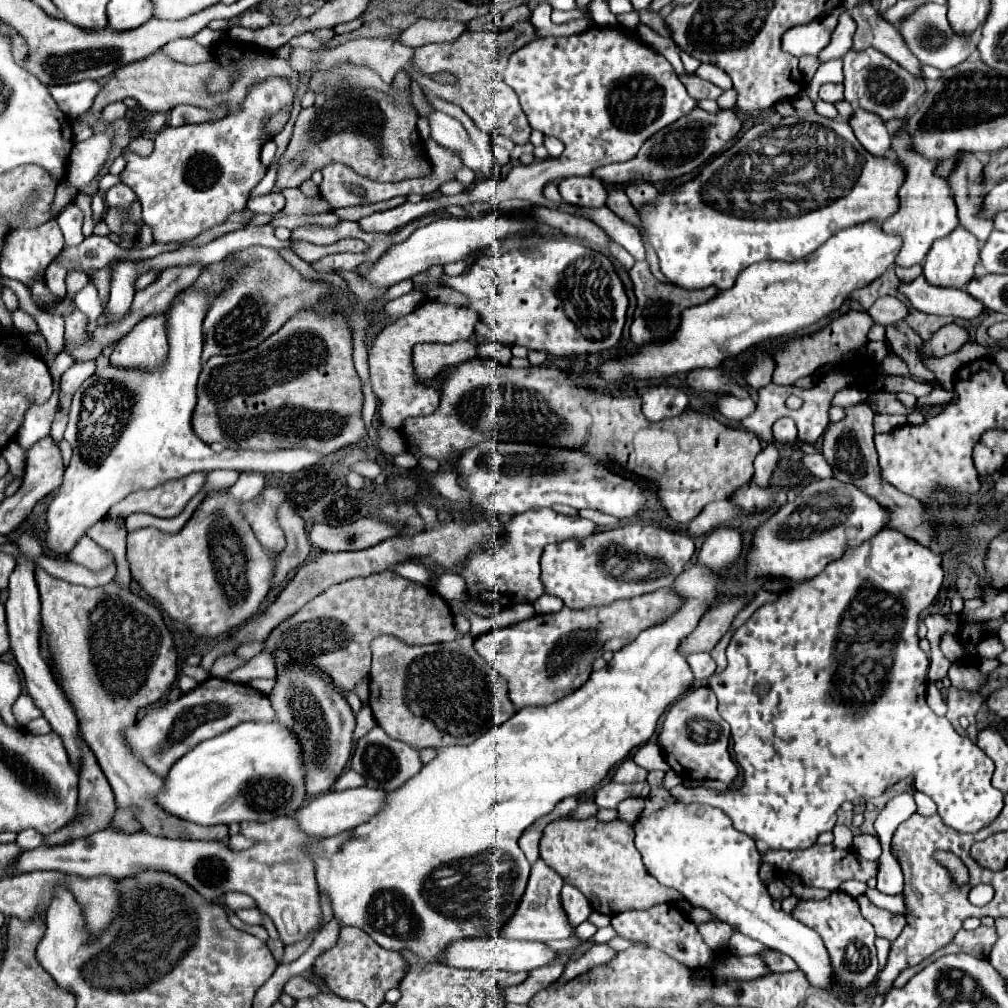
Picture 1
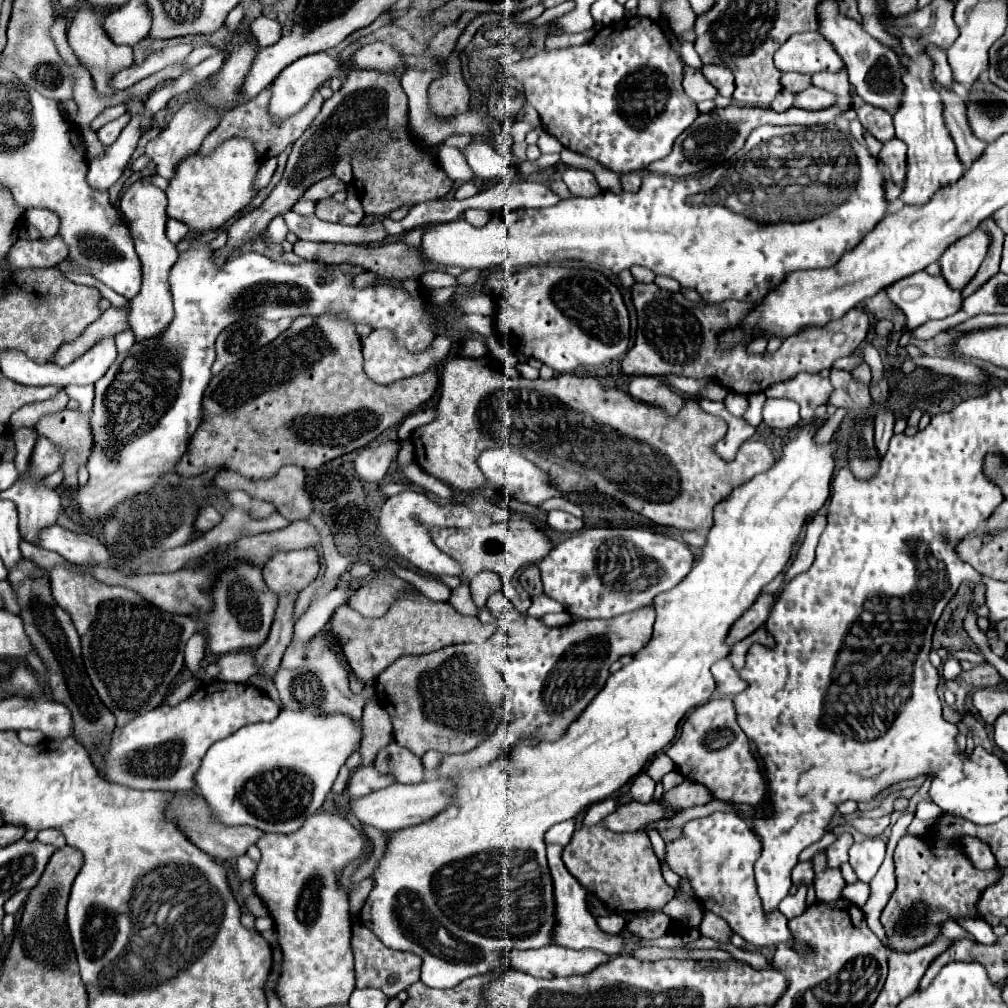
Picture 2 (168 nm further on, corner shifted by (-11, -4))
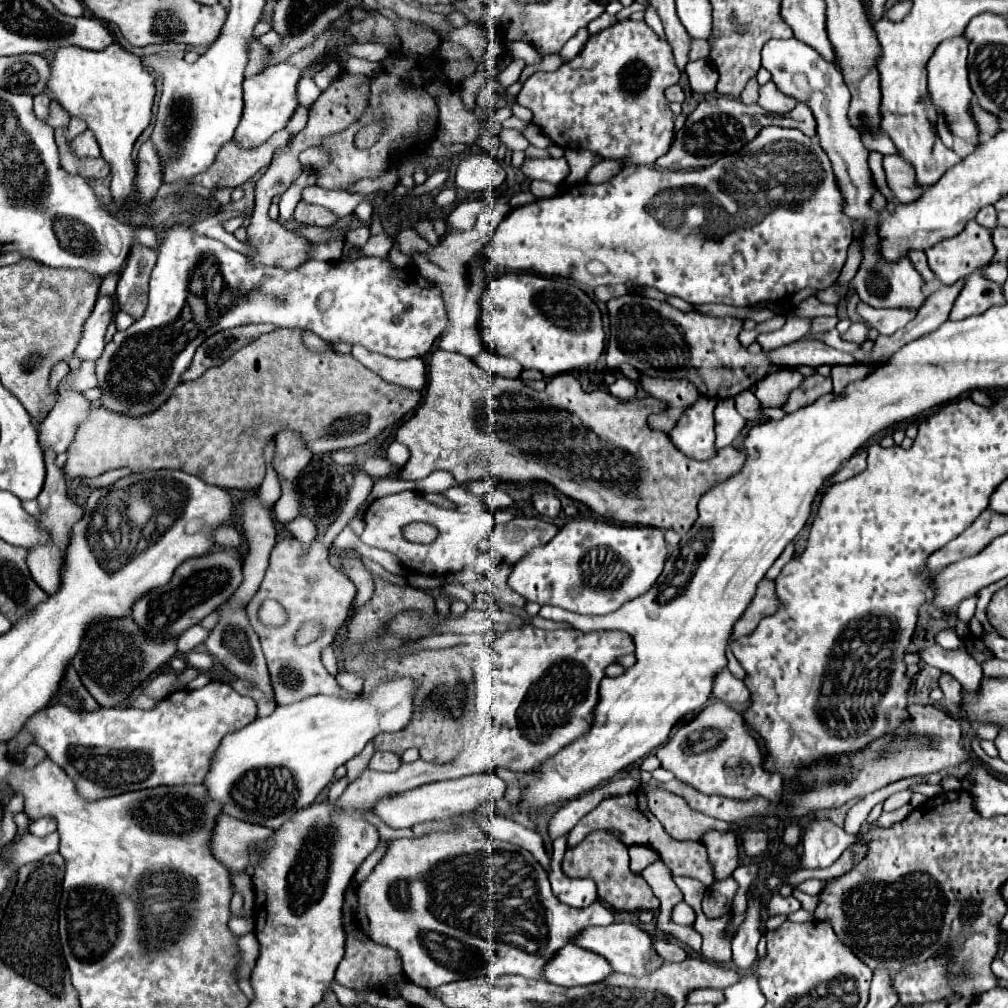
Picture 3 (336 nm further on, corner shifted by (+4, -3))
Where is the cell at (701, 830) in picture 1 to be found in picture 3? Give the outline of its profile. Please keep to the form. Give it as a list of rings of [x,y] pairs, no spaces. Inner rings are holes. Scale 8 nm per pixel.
[[[711,830],[703,836],[703,844],[707,846],[709,860],[715,866],[715,880],[721,882],[733,874],[739,866],[739,844],[731,832]]]

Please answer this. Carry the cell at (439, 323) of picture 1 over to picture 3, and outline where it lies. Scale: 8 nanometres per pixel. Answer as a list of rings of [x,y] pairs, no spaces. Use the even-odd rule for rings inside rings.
[[[353,346],[351,356],[375,374],[379,374],[385,382],[409,386],[413,390],[421,390],[425,386],[425,364],[421,358],[395,360],[389,356],[369,352],[363,346]]]

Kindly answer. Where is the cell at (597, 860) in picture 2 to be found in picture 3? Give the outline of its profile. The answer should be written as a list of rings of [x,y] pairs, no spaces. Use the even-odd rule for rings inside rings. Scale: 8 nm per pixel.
[[[595,830],[593,834],[585,836],[583,842],[579,842],[575,848],[569,848],[563,858],[563,872],[569,878],[589,878],[591,876],[599,888],[599,898],[603,898],[617,910],[637,912],[637,910],[657,910],[659,908],[659,900],[651,892],[643,876],[633,874],[629,870],[627,846],[623,842],[617,842],[617,838],[613,838],[613,834],[609,834],[607,830]]]

